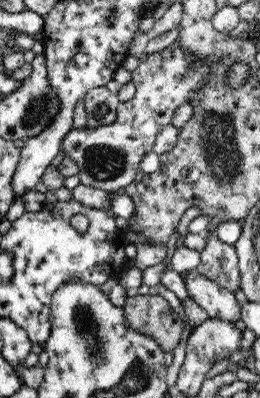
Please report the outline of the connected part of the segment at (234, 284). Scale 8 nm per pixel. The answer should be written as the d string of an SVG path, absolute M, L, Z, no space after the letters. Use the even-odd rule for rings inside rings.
M210 230L204 235L201 263L197 266L197 271L210 280L218 281L218 284L222 284L226 290L234 292L236 288L240 288L238 255L234 245L222 242L215 233L210 233Z

